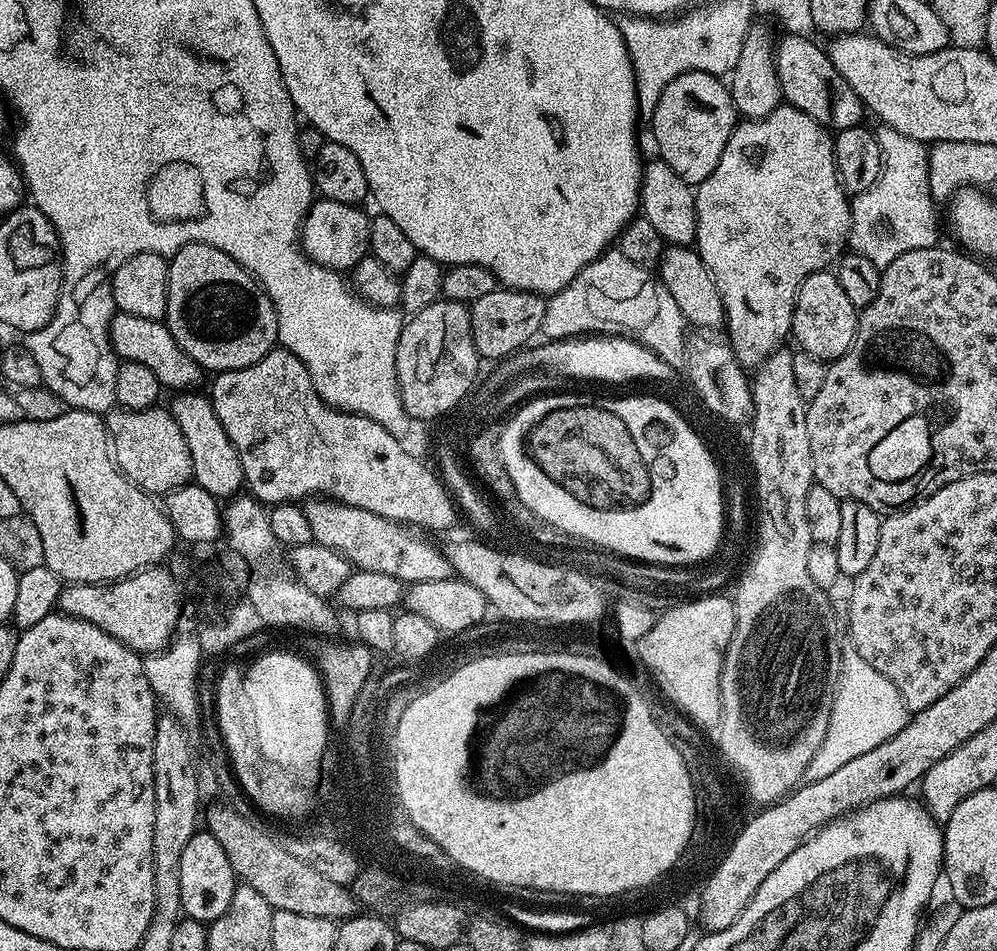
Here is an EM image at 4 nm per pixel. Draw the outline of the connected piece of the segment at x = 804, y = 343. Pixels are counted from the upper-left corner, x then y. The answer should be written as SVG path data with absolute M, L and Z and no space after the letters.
M831 271L815 272L802 282L796 295L794 318L792 319L791 339L797 340L799 351L814 354L814 358L831 362L845 356L854 342L858 310L846 298L838 278Z

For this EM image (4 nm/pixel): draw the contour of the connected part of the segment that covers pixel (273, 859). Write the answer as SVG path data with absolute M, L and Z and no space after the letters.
M223 805L205 811L205 829L221 843L237 879L257 890L271 904L273 911L287 910L292 914L326 917L335 921L355 915L358 904L345 885L321 876L302 860L291 856L281 841L275 841L266 831L238 814L232 806Z

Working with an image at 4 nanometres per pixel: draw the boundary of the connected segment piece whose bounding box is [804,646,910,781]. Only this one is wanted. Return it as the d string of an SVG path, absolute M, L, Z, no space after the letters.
M851 646L840 649L840 677L836 683L836 697L832 703L830 726L826 730L826 738L814 758L810 758L810 766L806 766L804 780L826 778L826 774L834 774L838 766L846 766L850 758L858 758L858 754L866 754L866 750L874 750L874 746L882 746L910 718L908 708L902 702L898 690L894 690L894 682L882 678L862 654Z

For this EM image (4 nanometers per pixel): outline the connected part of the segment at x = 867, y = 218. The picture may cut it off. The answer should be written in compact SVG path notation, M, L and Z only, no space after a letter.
M881 127L879 131L875 133L875 137L880 151L880 176L874 186L851 197L852 225L847 247L855 255L870 258L876 268L883 270L890 266L890 262L894 262L894 258L906 254L906 250L937 247L939 240L936 239L939 238L940 232L936 229L936 212L932 209L934 201L930 190L929 145L906 134L898 134L893 128Z

